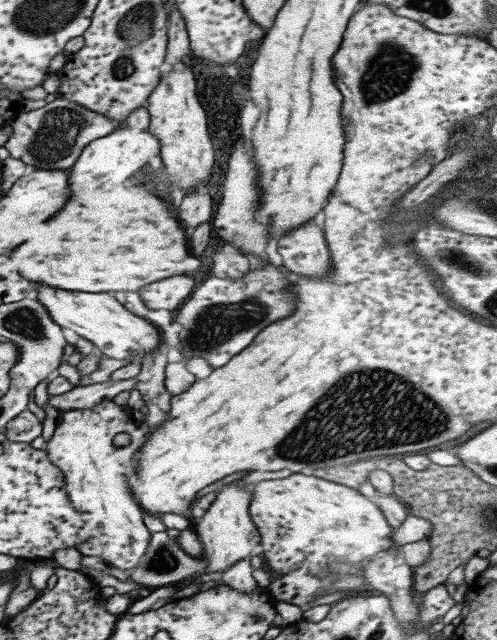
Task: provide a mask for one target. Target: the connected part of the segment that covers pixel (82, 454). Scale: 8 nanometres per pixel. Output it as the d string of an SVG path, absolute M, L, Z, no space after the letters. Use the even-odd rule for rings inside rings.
M103 400L88 409L69 410L69 412L59 412L55 422L53 434L49 440L45 441L45 452L53 466L59 468L59 472L65 480L65 496L69 505L75 512L89 512L91 514L95 533L89 539L81 541L77 545L77 552L81 556L94 556L105 560L108 566L119 568L125 571L137 566L139 559L145 554L150 539L149 531L141 516L141 508L137 510L133 496L129 492L129 481L135 475L133 465L135 465L135 453L145 441L143 430L138 428L135 422L129 418L131 409L126 404L115 404L113 400ZM125 432L129 438L126 446L114 446L113 436Z

